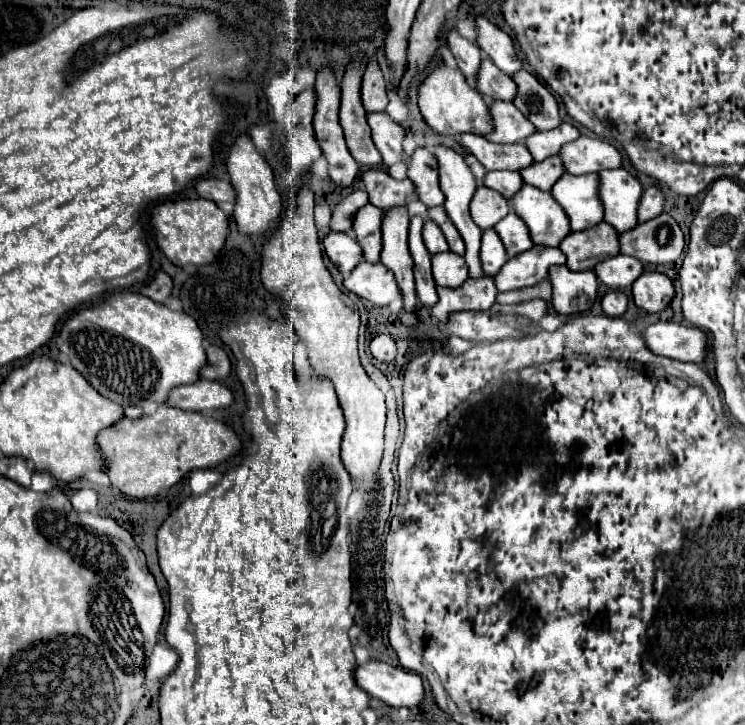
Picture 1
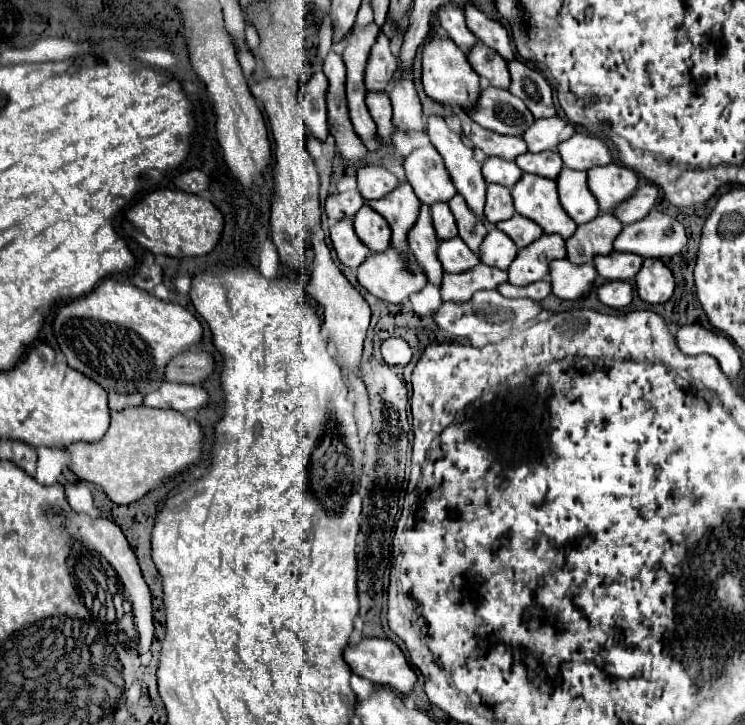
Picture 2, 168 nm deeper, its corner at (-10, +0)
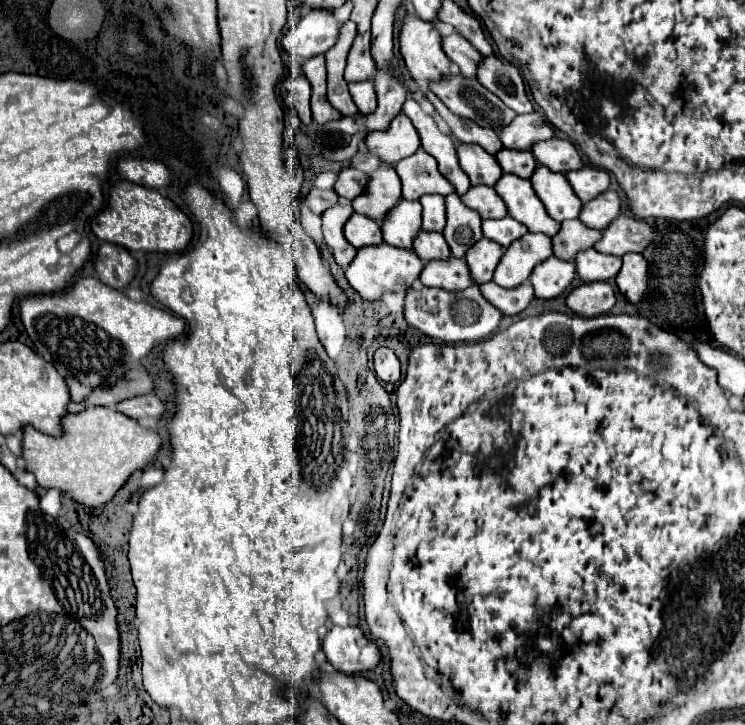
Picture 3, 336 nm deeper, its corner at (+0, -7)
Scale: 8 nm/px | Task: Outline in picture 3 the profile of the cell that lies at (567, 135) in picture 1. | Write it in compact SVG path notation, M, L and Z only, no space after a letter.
M538 112L516 116L508 126L500 130L502 144L516 150L530 150L536 140L548 140L552 136L552 126Z

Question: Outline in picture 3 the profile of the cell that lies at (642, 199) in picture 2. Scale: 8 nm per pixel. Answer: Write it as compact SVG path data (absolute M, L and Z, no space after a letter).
M606 190L604 194L596 196L590 202L582 204L580 210L580 220L588 226L588 228L596 228L596 230L604 230L608 228L608 224L620 214L620 198L614 190Z

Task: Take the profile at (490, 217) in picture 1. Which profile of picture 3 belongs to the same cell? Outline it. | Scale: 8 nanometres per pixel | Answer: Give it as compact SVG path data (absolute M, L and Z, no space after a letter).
M470 186L470 190L460 196L460 200L468 208L476 210L482 218L504 218L508 214L504 200L490 186Z

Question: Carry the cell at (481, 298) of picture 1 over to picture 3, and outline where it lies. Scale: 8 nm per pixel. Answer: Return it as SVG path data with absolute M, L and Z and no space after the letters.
M450 256L448 260L428 260L420 274L420 282L424 286L444 290L462 290L472 284L472 280L468 278L466 262L454 256Z

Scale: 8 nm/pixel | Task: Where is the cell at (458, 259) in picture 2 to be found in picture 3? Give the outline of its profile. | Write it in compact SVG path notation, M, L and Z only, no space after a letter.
M420 230L412 242L412 248L422 260L436 260L436 258L448 258L450 256L448 244L440 232Z

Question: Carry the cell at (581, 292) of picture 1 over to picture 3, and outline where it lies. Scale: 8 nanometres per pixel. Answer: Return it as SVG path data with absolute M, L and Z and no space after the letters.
M550 256L542 264L538 264L530 274L534 296L556 298L570 286L574 276L576 276L576 266L572 260L558 260L556 256Z

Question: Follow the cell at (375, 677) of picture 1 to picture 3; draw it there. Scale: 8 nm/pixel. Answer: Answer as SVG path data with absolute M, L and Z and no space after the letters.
M332 626L322 638L322 652L328 662L344 674L362 674L376 668L380 650L374 640L368 640L358 626Z

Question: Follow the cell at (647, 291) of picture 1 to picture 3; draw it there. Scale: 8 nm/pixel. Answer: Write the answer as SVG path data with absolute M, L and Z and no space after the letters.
M626 254L622 258L622 268L616 274L616 284L618 290L626 296L630 302L640 302L644 292L646 292L646 282L648 282L648 272L646 272L646 260L642 254Z

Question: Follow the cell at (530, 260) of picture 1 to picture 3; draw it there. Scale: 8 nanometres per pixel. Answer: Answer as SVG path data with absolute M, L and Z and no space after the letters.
M524 234L514 240L494 270L494 282L504 288L514 288L528 280L536 264L552 256L552 242L546 234Z

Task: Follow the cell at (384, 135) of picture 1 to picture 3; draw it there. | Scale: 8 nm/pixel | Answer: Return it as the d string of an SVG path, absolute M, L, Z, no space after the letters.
M364 80L364 82L350 82L348 84L350 94L358 106L360 112L368 114L374 112L376 108L376 92L374 92L374 80Z

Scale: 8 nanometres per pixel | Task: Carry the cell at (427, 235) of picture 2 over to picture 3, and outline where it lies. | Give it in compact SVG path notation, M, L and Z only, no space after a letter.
M400 198L398 204L386 212L382 222L384 224L380 228L384 242L400 248L412 248L412 240L422 228L422 206L418 200Z

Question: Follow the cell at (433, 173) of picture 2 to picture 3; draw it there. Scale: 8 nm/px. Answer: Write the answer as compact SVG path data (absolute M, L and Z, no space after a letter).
M418 148L412 156L400 160L394 170L402 180L402 196L406 200L418 200L422 194L448 196L454 192L452 184L440 174L436 160L422 148Z

